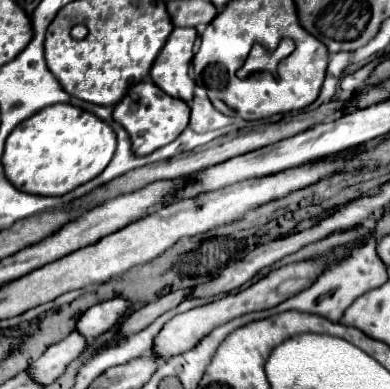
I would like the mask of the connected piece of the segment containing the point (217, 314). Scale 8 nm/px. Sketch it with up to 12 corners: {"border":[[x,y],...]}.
{"border":[[297,262],[171,318],[153,340],[169,360],[215,326],[309,288],[325,262]]}

